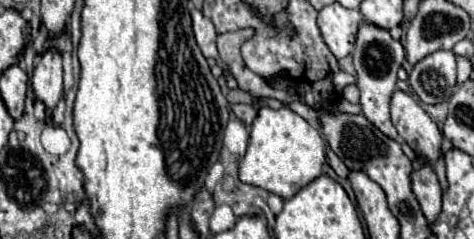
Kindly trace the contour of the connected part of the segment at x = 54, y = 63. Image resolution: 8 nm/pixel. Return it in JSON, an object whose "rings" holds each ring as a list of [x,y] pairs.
{"rings":[[[49,48],[35,64],[35,72],[31,76],[31,86],[47,110],[55,110],[57,102],[63,98],[63,66],[61,54],[57,48]]]}

